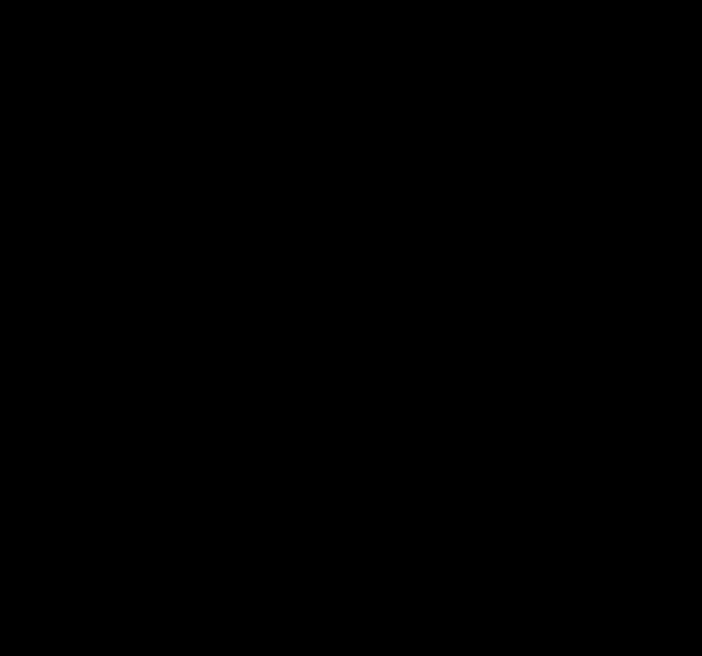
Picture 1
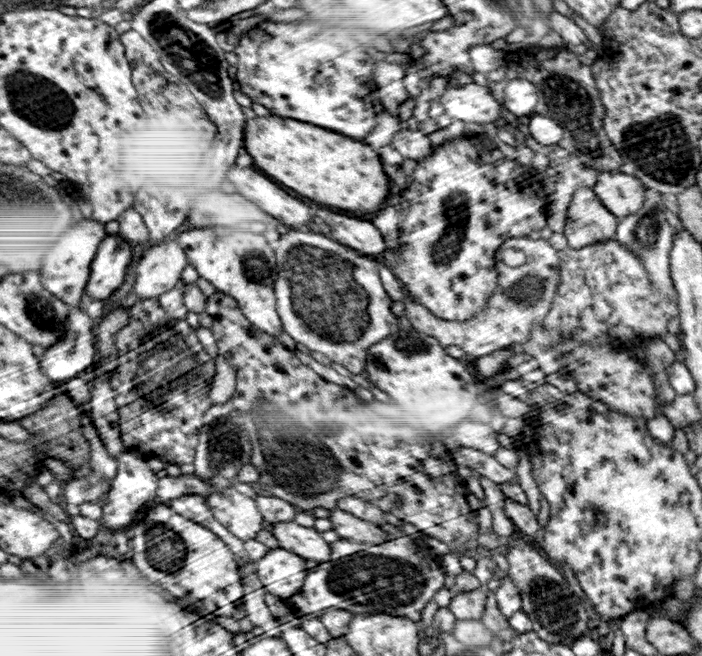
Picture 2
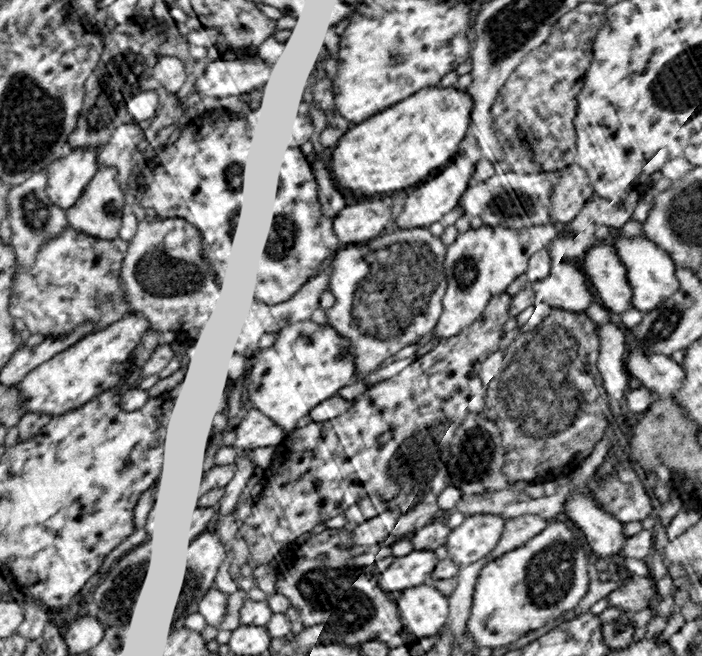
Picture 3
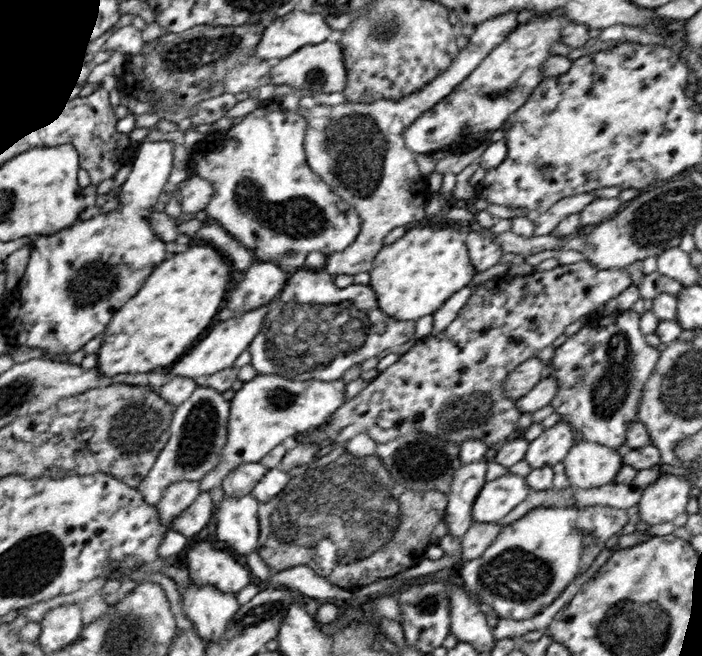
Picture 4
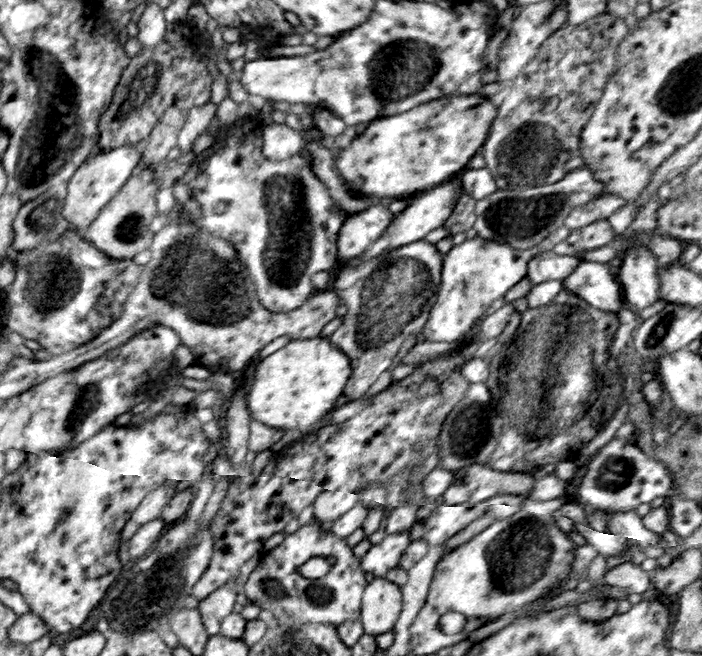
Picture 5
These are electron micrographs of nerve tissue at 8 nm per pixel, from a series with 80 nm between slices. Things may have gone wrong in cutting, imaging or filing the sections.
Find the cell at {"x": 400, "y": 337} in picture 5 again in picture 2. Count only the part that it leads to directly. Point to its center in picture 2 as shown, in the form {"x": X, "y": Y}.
{"x": 330, "y": 297}

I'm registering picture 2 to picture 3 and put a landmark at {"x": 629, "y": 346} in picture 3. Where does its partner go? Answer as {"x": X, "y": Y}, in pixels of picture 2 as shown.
{"x": 84, "y": 340}

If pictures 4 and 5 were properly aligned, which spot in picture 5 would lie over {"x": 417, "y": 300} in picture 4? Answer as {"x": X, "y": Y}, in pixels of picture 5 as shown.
{"x": 322, "y": 387}

